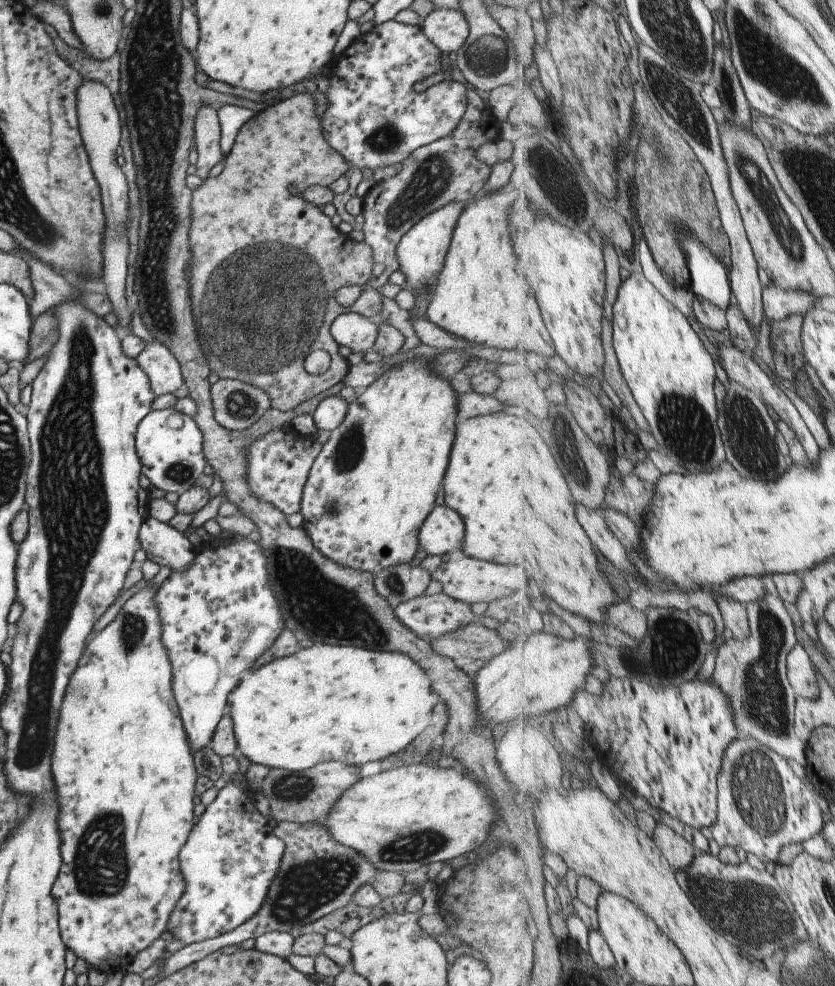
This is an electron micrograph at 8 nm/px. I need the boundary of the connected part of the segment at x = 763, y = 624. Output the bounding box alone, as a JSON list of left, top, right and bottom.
[713,595,809,768]

